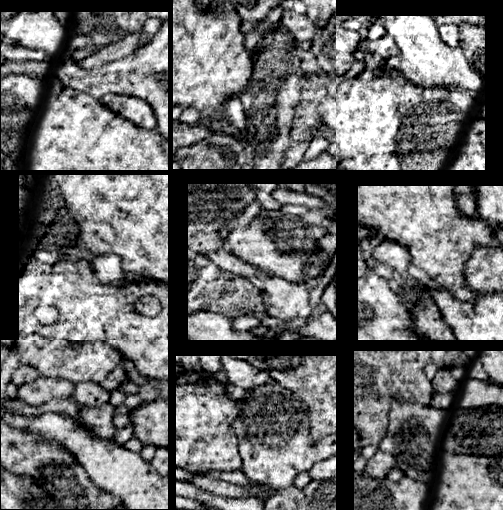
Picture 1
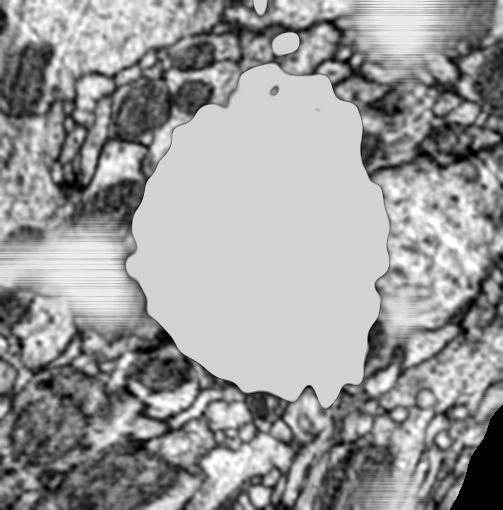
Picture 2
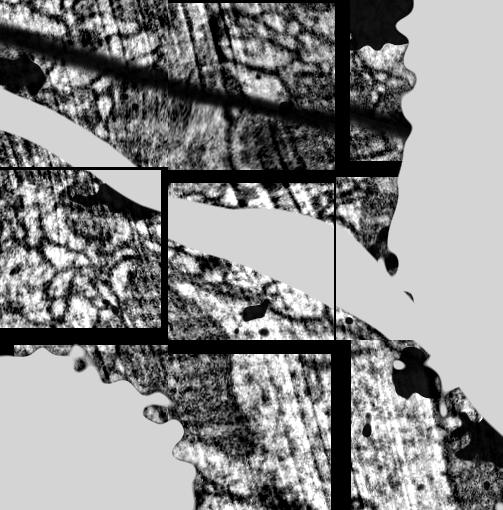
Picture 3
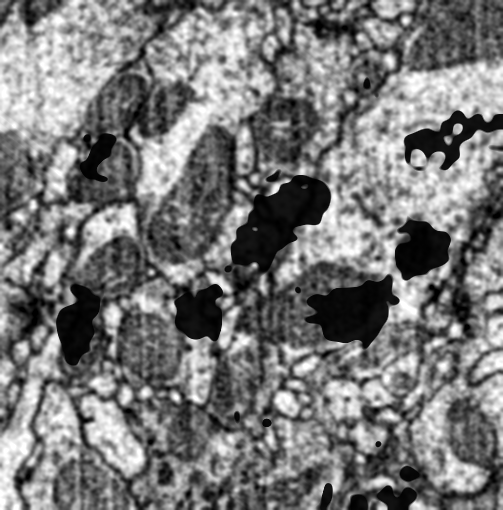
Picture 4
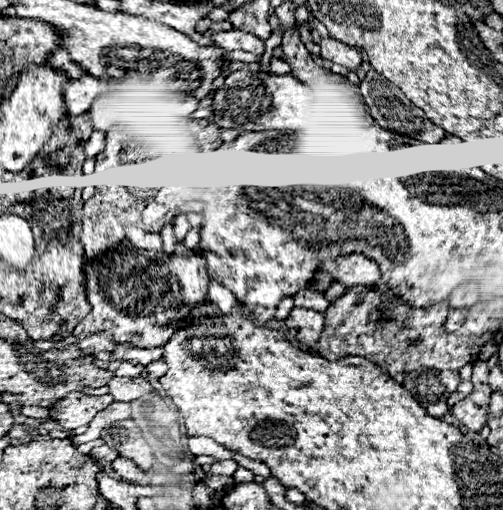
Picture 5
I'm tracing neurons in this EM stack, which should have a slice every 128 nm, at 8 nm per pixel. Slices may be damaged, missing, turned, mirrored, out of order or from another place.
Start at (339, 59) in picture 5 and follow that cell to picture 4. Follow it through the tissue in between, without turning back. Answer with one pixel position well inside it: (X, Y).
(56, 187)

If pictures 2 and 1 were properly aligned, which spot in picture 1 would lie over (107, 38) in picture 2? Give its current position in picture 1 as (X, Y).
(364, 205)

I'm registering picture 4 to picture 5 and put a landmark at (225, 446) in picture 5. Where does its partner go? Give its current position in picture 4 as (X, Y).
(427, 285)

